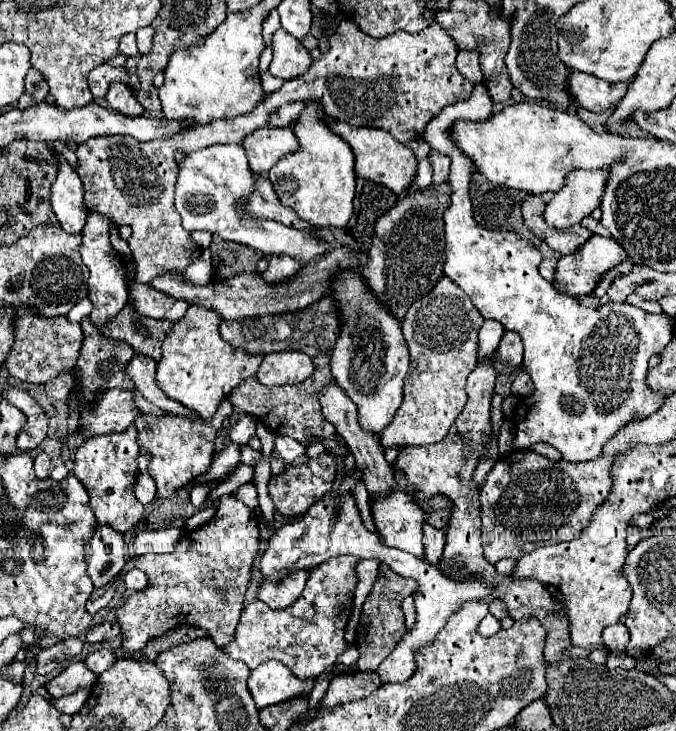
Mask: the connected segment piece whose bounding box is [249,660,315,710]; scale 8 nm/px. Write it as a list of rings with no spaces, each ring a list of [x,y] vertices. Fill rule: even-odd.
[[[269,660],[259,668],[251,670],[249,676],[249,692],[261,710],[263,706],[279,704],[291,698],[309,696],[315,680],[299,680],[295,678],[281,662]]]

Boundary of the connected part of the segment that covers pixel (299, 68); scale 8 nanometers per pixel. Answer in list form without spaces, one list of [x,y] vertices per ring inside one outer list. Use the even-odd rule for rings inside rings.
[[[283,28],[275,32],[271,48],[273,48],[273,60],[269,64],[269,72],[273,76],[285,78],[285,80],[303,76],[303,72],[307,72],[307,68],[313,62],[307,48],[303,48],[299,40],[295,40],[293,36],[287,36]]]

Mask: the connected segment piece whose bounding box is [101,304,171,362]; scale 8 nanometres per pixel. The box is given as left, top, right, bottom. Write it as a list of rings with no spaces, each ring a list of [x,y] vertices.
[[[125,306],[119,316],[115,316],[113,324],[107,324],[101,332],[107,338],[123,340],[133,346],[135,352],[151,356],[155,362],[161,360],[161,342],[171,328],[169,320],[155,320],[147,316],[139,316],[133,306]]]

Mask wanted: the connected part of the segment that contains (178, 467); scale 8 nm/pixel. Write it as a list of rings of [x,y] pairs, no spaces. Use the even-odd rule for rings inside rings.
[[[223,400],[215,416],[209,420],[185,420],[181,416],[171,416],[171,414],[163,418],[143,414],[139,420],[135,420],[135,428],[139,432],[137,434],[139,452],[145,454],[145,448],[151,448],[149,454],[153,462],[149,464],[149,474],[153,476],[159,494],[173,494],[175,492],[173,484],[185,486],[199,474],[205,474],[209,470],[215,455],[215,434],[232,410],[231,402]]]

